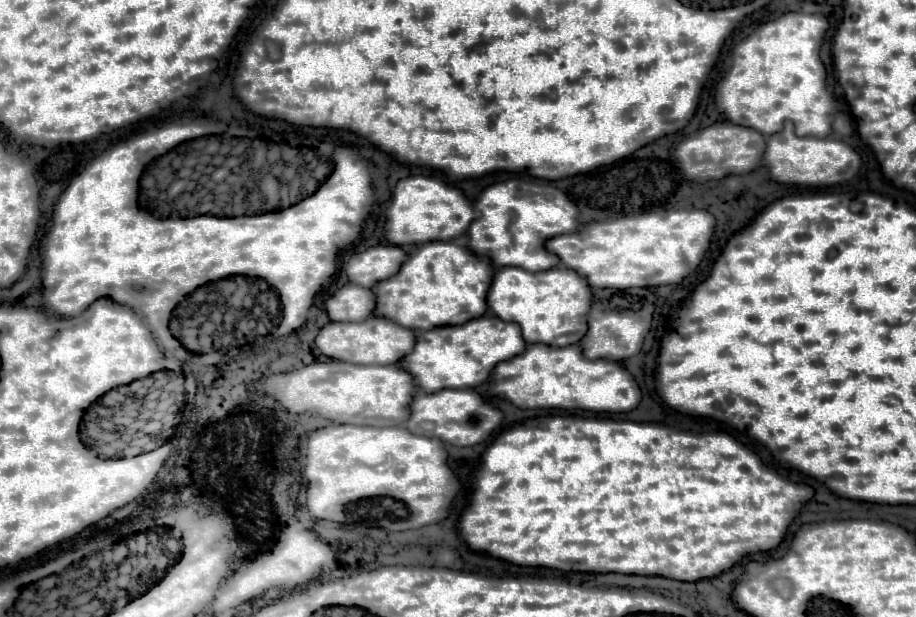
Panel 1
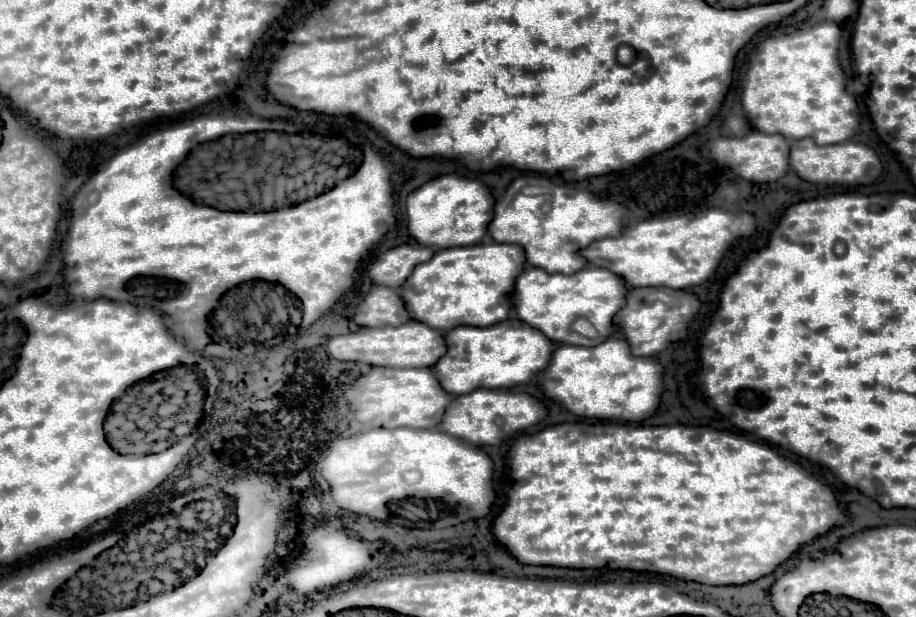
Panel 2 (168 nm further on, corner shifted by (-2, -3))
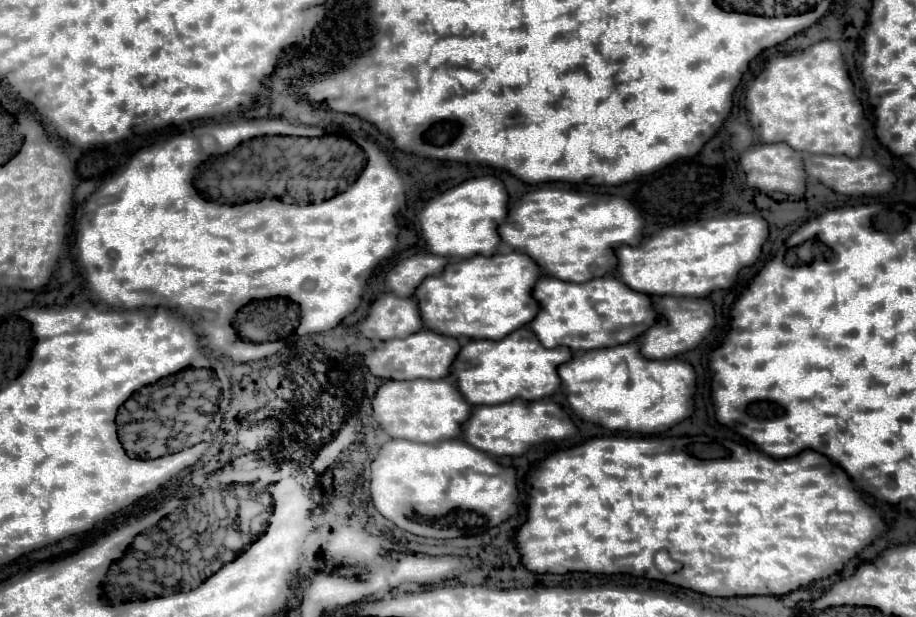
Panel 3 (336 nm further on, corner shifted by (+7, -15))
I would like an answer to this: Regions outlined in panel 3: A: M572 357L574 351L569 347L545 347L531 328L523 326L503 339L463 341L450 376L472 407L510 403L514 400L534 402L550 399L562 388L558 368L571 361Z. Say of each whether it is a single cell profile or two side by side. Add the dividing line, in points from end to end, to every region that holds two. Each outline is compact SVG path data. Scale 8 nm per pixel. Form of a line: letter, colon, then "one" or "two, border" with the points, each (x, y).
A: one

